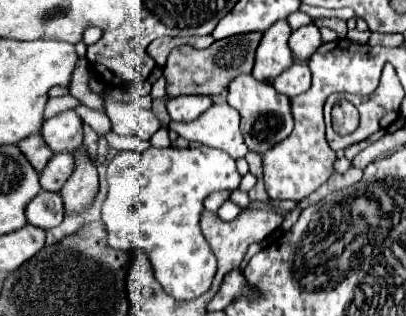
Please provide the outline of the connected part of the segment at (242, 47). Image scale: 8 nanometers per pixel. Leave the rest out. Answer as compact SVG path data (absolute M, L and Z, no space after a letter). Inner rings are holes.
M249 32L249 34L237 34L231 38L215 40L213 46L207 50L195 50L189 46L173 48L163 68L163 74L167 78L167 94L171 98L183 96L183 94L203 94L203 96L221 94L229 86L229 80L233 80L239 74L251 74L253 62L255 62L255 50L261 38L263 38L261 32ZM197 72L203 74L201 78L203 82L199 84L195 80Z

